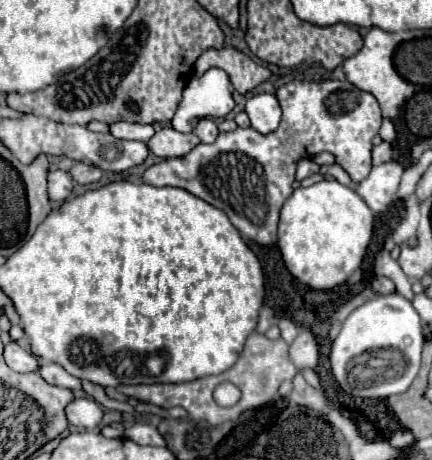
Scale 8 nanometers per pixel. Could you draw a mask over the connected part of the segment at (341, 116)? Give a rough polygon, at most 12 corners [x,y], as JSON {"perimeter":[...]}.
{"perimeter":[[349,81],[277,89],[275,133],[219,133],[141,177],[273,245],[295,161],[329,151],[351,187],[381,111]]}

